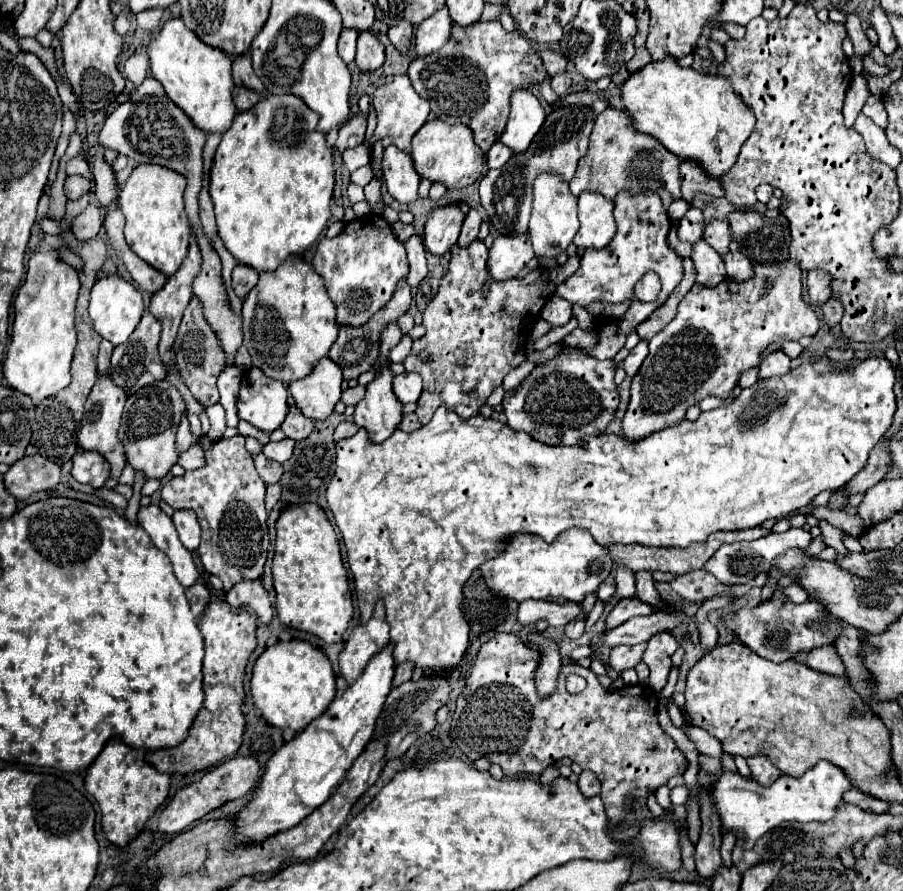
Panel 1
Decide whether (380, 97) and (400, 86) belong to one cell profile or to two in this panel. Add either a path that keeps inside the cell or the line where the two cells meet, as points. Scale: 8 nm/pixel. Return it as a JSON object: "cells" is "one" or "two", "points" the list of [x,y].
{"cells":"one","points":[[389,93]]}

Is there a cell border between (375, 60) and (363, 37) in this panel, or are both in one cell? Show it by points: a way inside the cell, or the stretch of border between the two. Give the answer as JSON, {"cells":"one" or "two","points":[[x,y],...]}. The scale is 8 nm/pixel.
{"cells":"one","points":[[366,51]]}

